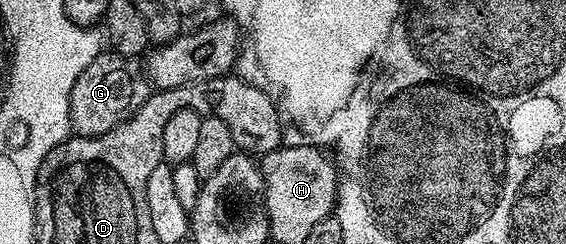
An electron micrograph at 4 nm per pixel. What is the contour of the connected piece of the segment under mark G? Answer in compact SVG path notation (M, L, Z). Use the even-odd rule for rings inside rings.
M114 50L100 52L77 78L71 91L71 127L79 136L100 136L135 115L153 91L144 65Z

